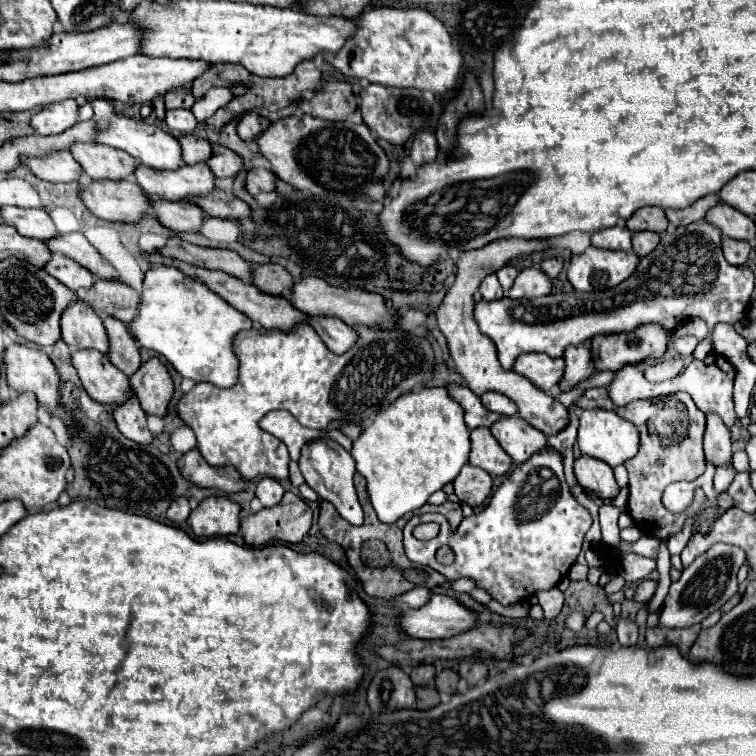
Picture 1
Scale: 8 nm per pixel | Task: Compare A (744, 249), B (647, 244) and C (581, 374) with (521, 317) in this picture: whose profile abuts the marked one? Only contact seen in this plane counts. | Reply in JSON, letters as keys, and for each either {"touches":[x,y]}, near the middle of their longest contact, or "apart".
{"A":{"touches":[725,256]},"B":{"touches":[654,248]},"C":{"touches":[573,345]}}

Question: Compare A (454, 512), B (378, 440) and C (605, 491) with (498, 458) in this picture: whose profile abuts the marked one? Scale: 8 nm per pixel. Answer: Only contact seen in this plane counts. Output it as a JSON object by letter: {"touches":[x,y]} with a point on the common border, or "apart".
{"A":"apart","B":{"touches":[470,446]},"C":"apart"}

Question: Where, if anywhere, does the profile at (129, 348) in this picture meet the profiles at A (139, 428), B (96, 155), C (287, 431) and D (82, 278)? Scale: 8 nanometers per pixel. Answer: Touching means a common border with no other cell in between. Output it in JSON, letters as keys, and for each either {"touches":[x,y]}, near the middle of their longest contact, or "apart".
{"A":"apart","B":"apart","C":"apart","D":"apart"}

